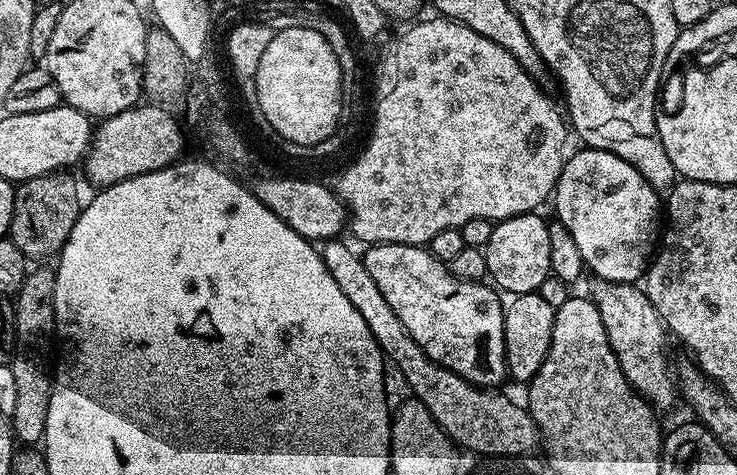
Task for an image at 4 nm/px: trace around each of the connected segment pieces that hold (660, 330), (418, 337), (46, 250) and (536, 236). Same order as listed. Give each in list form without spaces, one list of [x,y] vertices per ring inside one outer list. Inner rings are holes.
[[[599,278],[591,282],[590,299],[602,318],[602,326],[606,326],[610,350],[614,350],[614,358],[618,358],[618,366],[626,382],[630,382],[633,390],[644,397],[653,409],[670,407],[678,400],[678,376],[674,368],[672,372],[672,364],[668,361],[670,333],[658,310],[654,310],[643,287],[635,283],[615,284],[612,280]]]
[[[373,244],[363,249],[364,265],[370,278],[382,290],[382,298],[390,302],[390,310],[398,314],[402,326],[410,330],[410,338],[426,350],[426,354],[435,364],[446,370],[456,372],[480,388],[493,390],[508,376],[508,367],[504,357],[504,310],[501,297],[495,287],[478,280],[463,280],[450,274],[447,264],[443,264],[427,247],[418,244]]]
[[[64,170],[47,172],[38,178],[21,180],[16,184],[10,239],[29,261],[44,262],[47,256],[59,257],[64,243],[70,238],[70,230],[74,230],[74,222],[80,216],[82,199],[75,178],[68,175],[72,174]]]
[[[527,212],[493,223],[490,242],[483,249],[488,276],[501,293],[508,292],[507,294],[512,296],[521,296],[527,292],[535,292],[550,275],[552,267],[548,225],[549,221],[543,220],[536,212]]]

